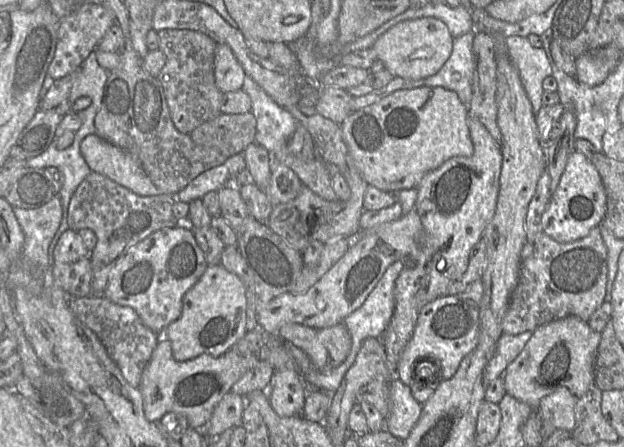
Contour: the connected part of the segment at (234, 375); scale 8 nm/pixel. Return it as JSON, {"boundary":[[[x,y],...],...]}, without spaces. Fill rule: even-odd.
{"boundary":[[[164,338],[158,341],[138,387],[144,416],[155,423],[167,413],[179,413],[187,419],[189,427],[203,431],[215,406],[246,372],[247,362],[233,349],[219,357],[201,354],[191,360],[177,361],[172,355],[171,342]]]}

